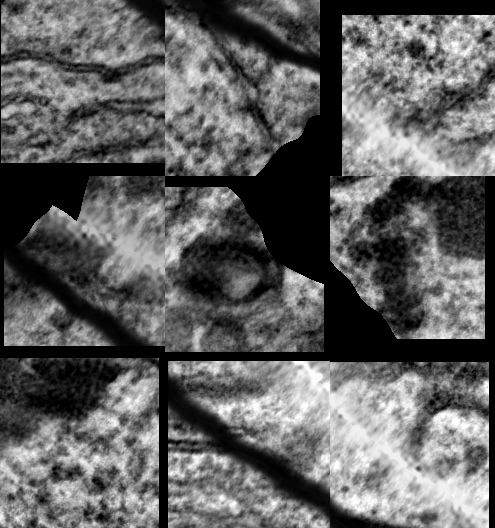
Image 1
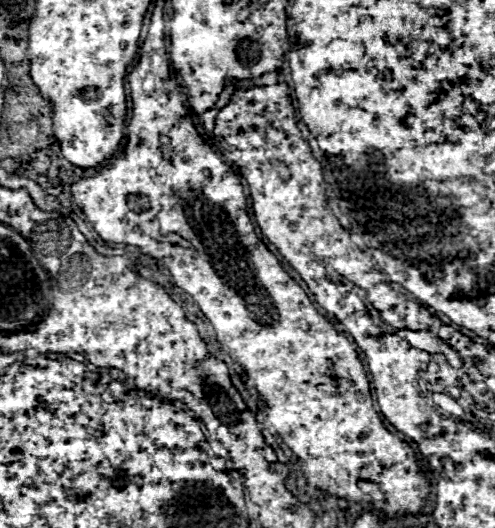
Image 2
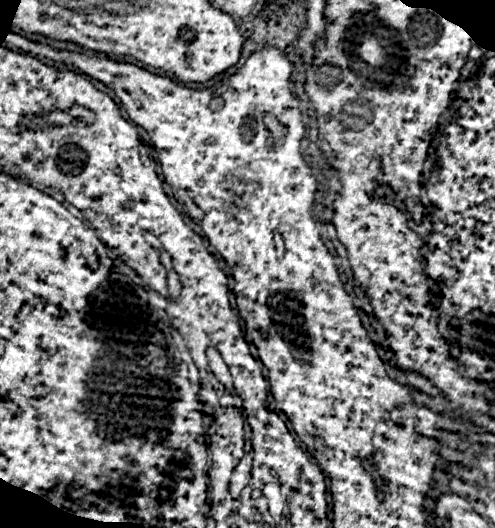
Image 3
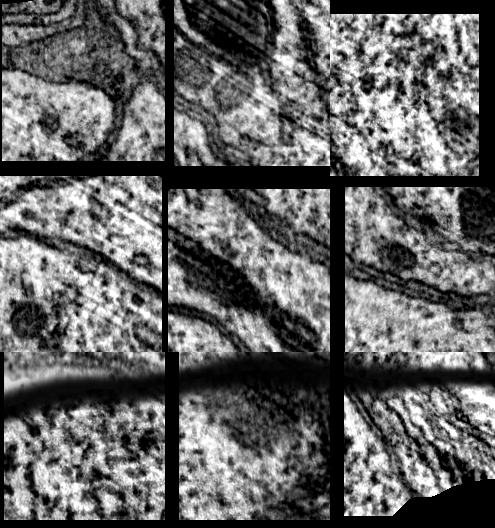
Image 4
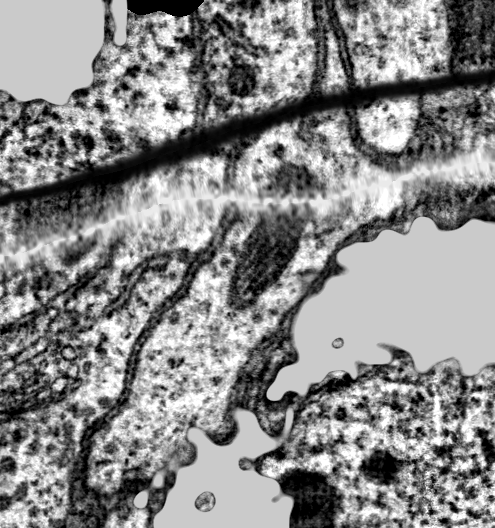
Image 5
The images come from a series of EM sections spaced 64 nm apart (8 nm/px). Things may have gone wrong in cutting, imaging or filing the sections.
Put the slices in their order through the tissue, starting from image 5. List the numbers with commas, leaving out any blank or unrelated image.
5, 2, 4, 1, 3

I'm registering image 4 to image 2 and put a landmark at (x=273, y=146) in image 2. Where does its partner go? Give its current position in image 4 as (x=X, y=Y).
(x=123, y=335)

